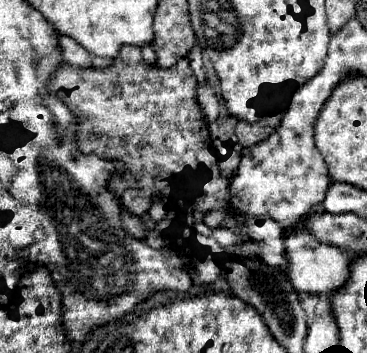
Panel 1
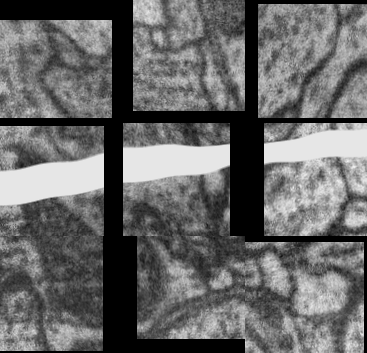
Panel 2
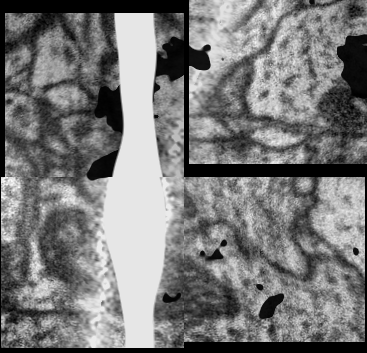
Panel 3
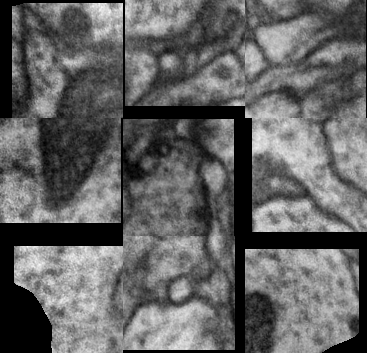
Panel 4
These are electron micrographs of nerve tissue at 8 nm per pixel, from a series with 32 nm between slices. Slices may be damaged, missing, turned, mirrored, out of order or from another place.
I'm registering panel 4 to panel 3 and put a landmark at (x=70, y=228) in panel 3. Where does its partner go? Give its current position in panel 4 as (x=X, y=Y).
(x=116, y=100)

